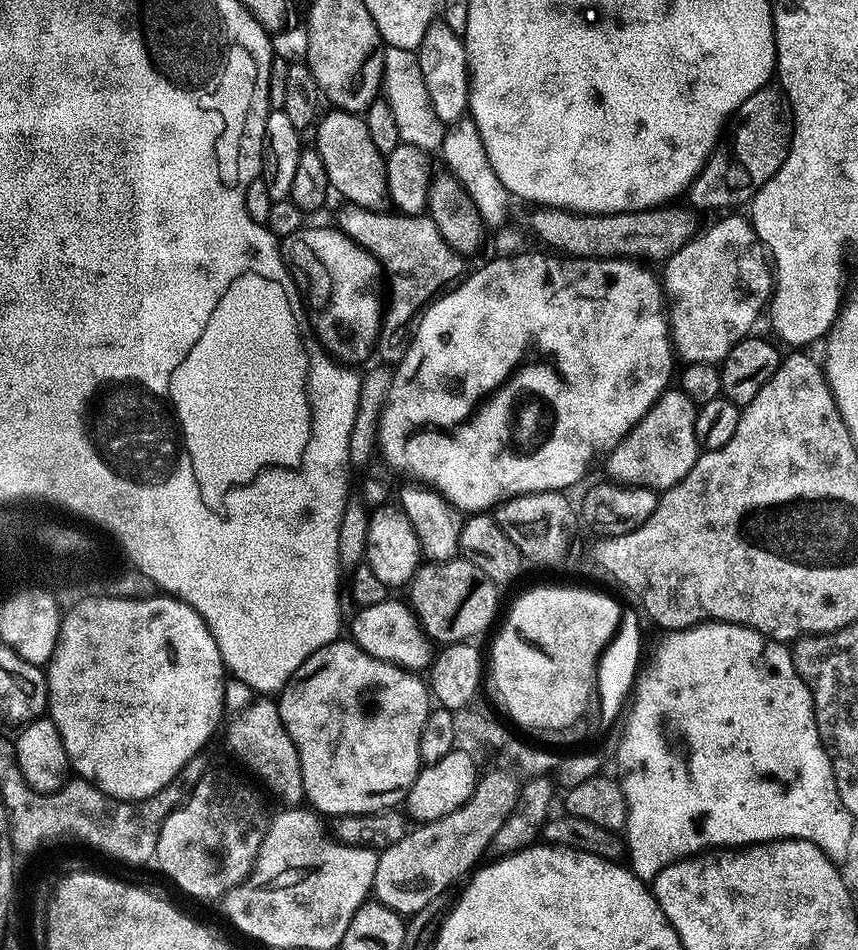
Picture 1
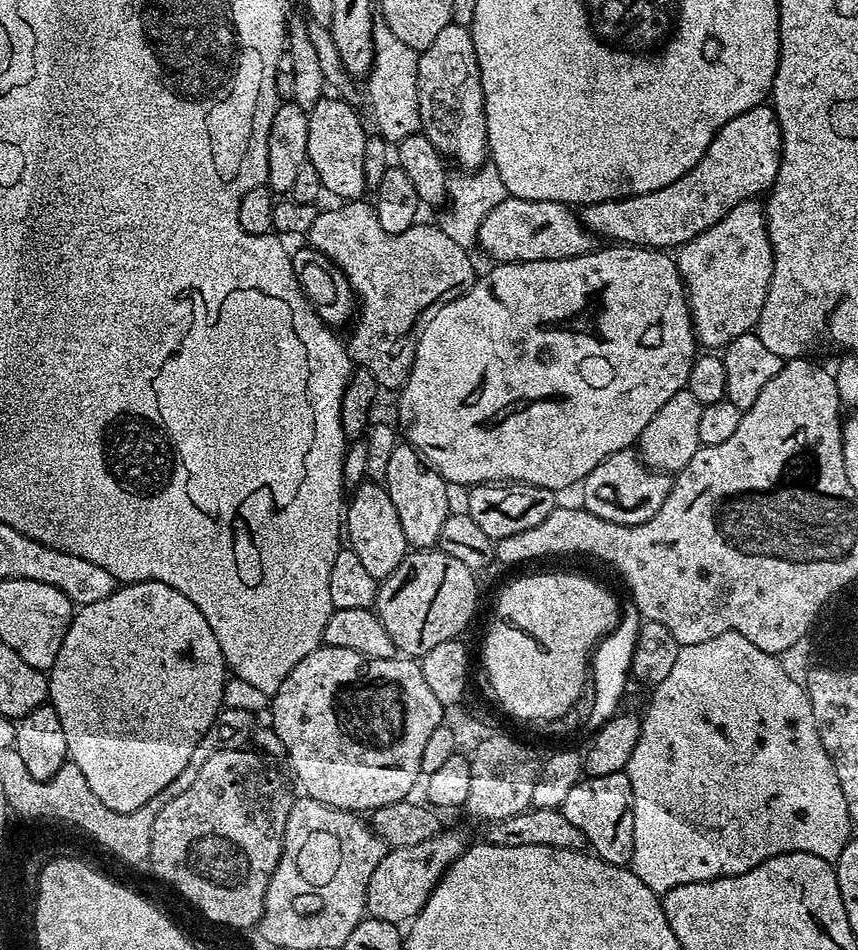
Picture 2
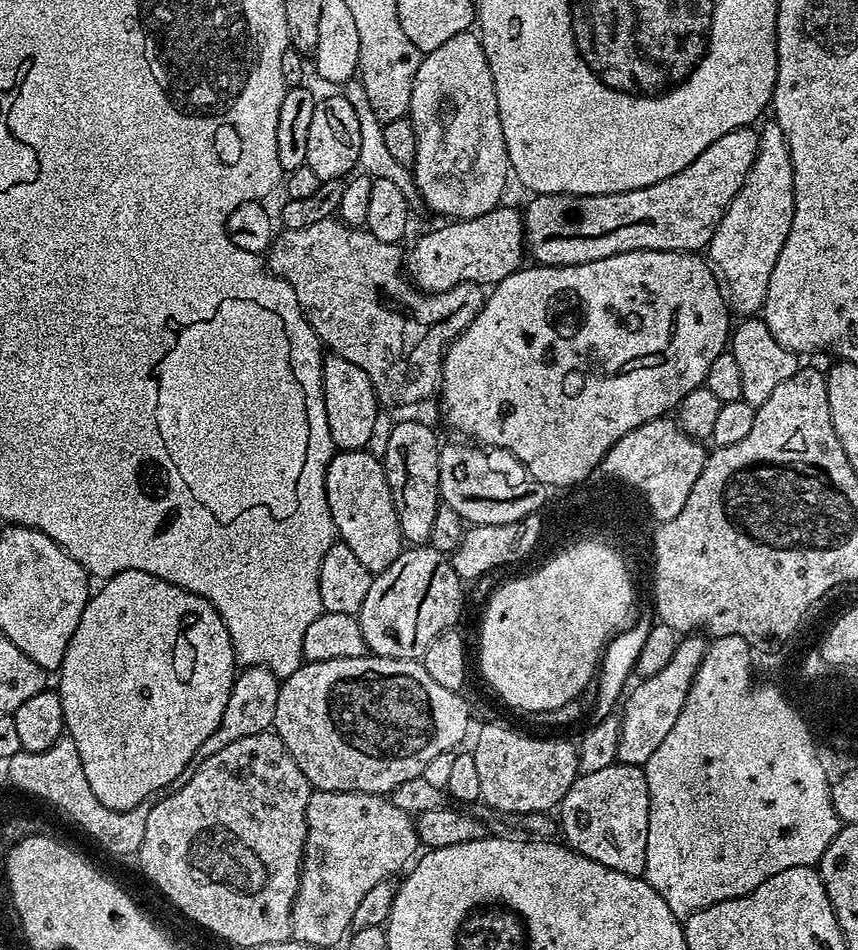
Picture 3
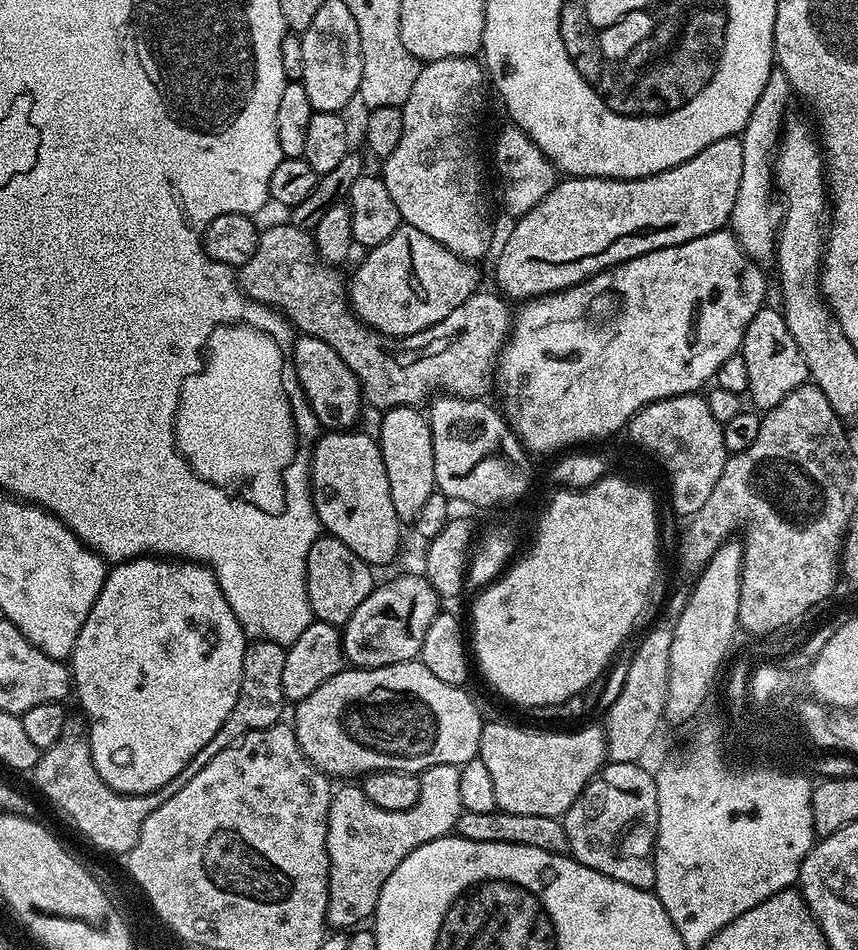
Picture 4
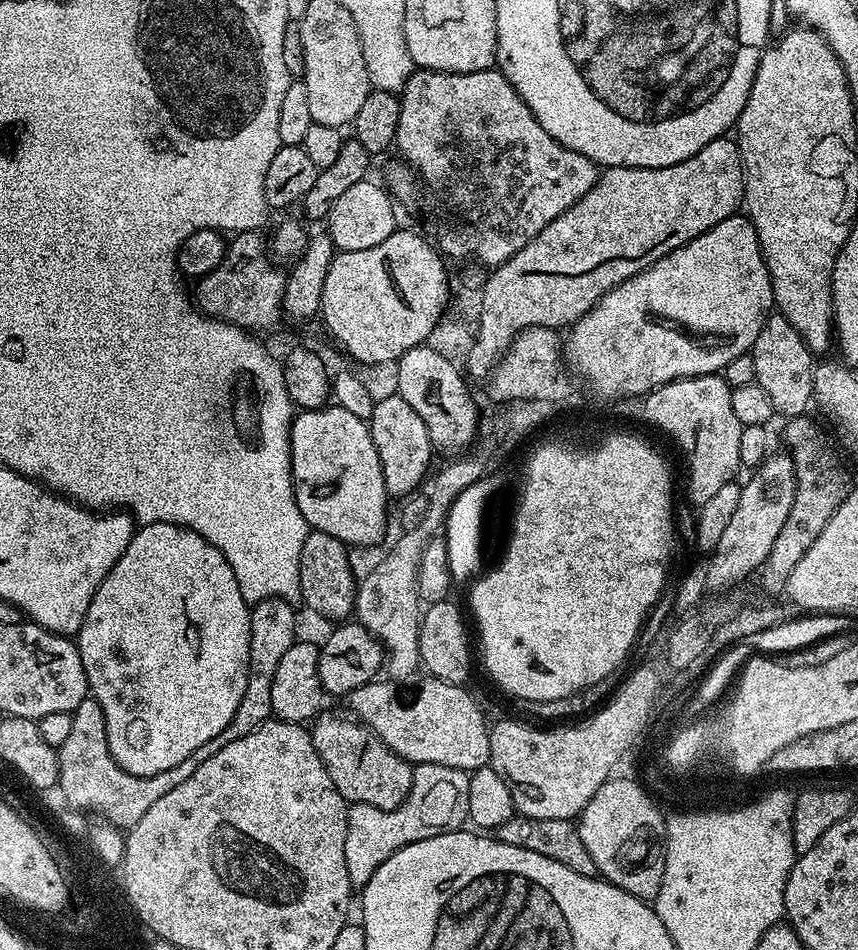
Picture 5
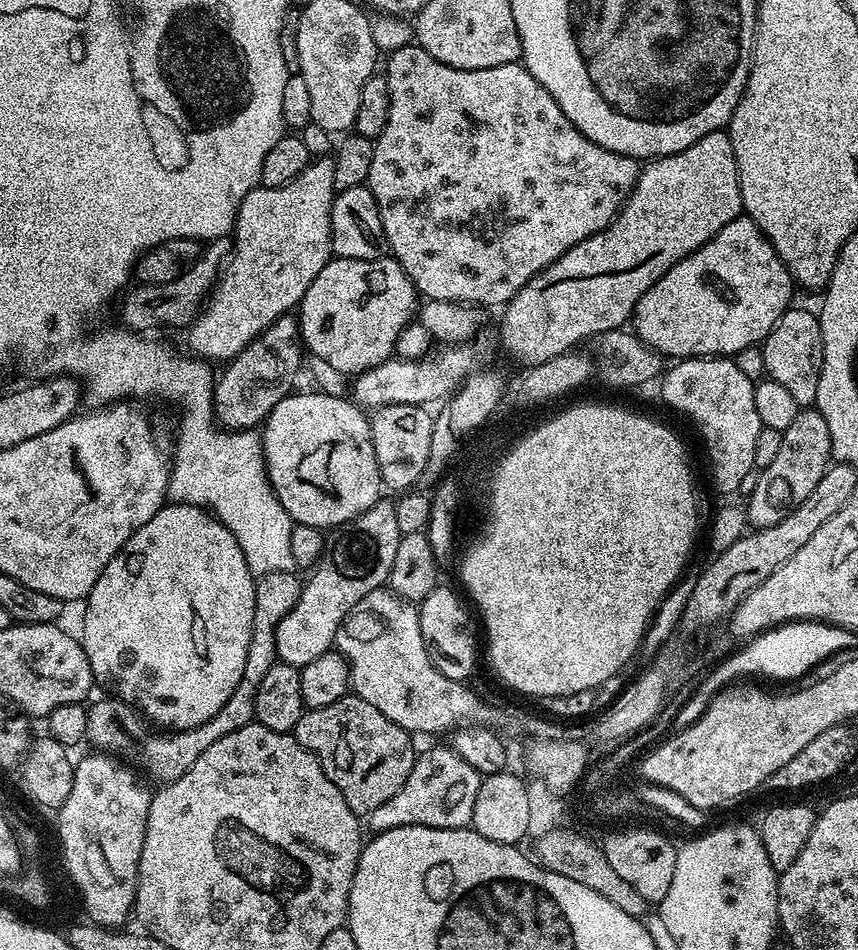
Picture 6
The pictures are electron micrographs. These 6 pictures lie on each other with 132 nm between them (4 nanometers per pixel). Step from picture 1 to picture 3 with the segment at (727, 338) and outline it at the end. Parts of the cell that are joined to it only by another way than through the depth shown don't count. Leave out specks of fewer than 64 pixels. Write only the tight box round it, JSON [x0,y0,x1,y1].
[706,122,794,318]

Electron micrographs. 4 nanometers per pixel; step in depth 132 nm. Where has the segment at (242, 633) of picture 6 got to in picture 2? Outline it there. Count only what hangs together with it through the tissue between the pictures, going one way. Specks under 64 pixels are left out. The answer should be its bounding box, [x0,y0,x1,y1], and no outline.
[47,582,226,812]

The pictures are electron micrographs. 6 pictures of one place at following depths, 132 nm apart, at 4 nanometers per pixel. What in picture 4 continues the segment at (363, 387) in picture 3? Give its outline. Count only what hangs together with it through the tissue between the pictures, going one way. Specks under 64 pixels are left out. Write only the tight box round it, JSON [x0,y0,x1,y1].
[292,334,364,431]

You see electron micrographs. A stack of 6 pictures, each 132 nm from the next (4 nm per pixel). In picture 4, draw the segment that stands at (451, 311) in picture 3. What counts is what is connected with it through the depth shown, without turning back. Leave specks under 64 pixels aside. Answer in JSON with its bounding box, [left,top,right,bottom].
[238,222,514,410]

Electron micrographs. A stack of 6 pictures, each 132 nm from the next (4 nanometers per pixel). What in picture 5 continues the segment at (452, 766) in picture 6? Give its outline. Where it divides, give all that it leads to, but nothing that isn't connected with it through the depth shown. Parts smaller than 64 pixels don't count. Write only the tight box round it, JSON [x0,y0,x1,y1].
[346,764,470,890]

